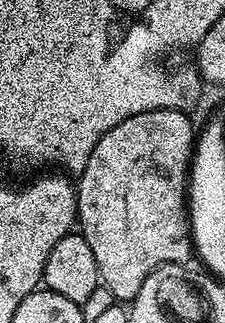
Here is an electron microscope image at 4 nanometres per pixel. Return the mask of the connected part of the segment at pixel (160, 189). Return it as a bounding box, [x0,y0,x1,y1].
[76,109,194,303]

